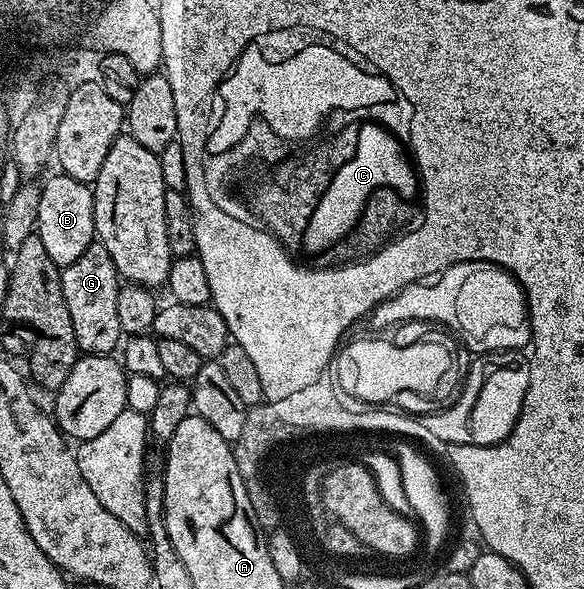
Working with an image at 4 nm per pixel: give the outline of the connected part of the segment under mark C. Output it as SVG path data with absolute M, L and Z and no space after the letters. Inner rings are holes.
M364 116L364 121L374 121L370 123L374 127L366 127L366 131L358 133L352 157L342 161L338 171L335 171L336 175L328 185L330 192L325 195L320 213L316 214L306 233L305 254L320 253L327 258L332 251L336 251L336 247L340 247L343 237L344 247L349 245L353 240L352 236L360 230L360 223L368 213L372 199L380 191L390 191L406 211L414 211L418 201L418 170L414 161L404 161L404 157L410 152L404 143L396 143L396 151L394 143L384 135L388 131L382 125L388 127L392 120L381 119L379 116Z

